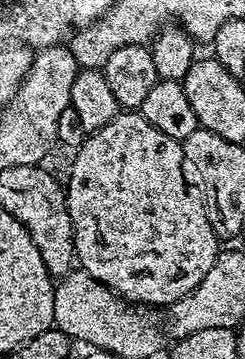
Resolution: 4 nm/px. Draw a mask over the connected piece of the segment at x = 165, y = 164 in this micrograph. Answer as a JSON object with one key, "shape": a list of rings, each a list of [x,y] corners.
{"shape":[[[118,112],[111,124],[103,124],[103,128],[92,131],[86,137],[82,146],[76,147],[73,158],[73,167],[69,170],[69,182],[65,191],[65,203],[71,216],[73,225],[73,252],[80,269],[85,270],[95,280],[102,283],[106,289],[113,291],[129,304],[142,302],[145,306],[162,306],[168,308],[173,302],[187,296],[210,271],[211,266],[219,253],[219,239],[217,233],[211,228],[211,220],[207,220],[205,203],[198,191],[189,187],[185,179],[187,163],[185,154],[181,150],[181,143],[176,142],[171,136],[163,136],[159,128],[147,124],[147,120],[140,112]]]}

